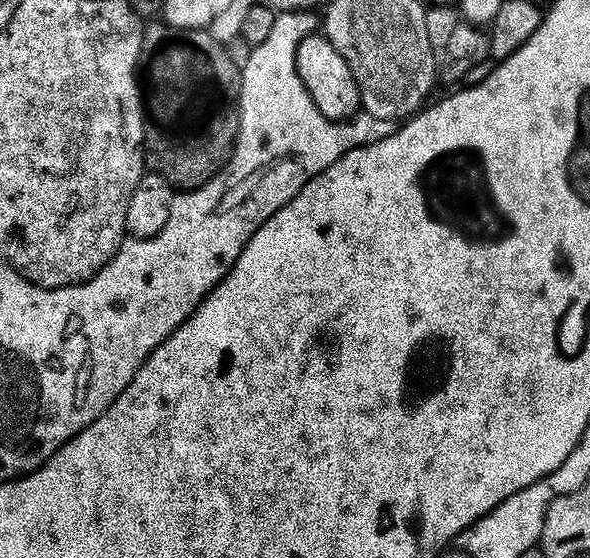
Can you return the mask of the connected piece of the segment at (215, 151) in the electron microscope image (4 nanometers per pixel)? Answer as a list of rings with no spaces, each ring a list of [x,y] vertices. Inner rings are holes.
[[[150,25],[146,29],[139,67],[139,85],[145,107],[145,164],[152,173],[170,182],[174,191],[188,192],[198,190],[216,178],[233,157],[241,131],[242,67],[234,64],[228,49],[215,41],[208,29],[174,30],[168,25],[160,25]]]

